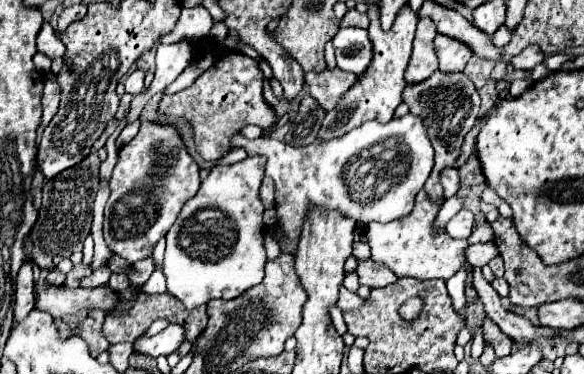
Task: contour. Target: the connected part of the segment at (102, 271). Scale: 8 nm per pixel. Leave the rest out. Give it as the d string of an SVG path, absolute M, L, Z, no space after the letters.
M99 266L97 270L91 272L91 276L87 276L81 280L80 286L84 288L97 288L101 284L107 284L109 276L111 276L109 266Z

